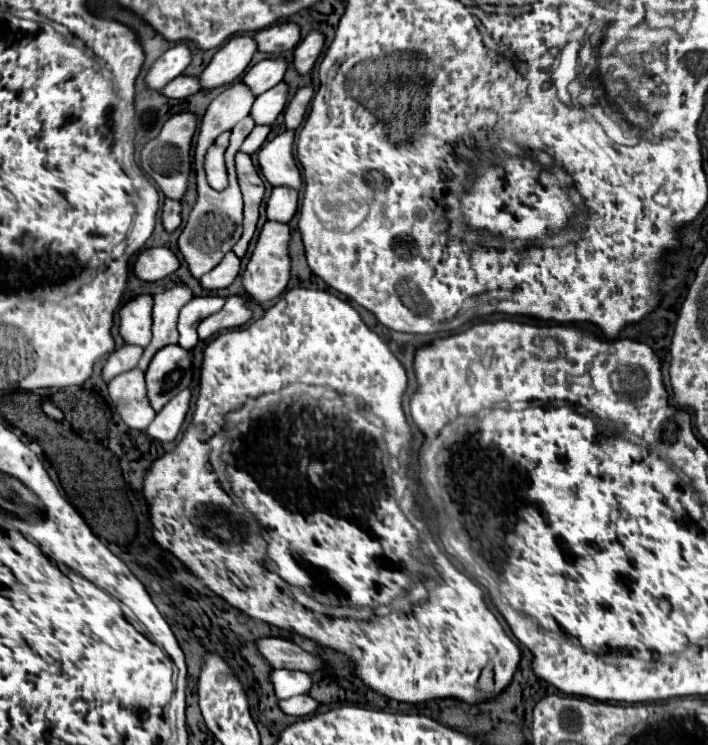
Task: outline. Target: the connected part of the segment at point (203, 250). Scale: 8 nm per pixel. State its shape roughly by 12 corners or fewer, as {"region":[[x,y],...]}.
{"region":[[196,146],[198,200],[178,238],[200,278],[242,236],[240,190],[214,190]]}

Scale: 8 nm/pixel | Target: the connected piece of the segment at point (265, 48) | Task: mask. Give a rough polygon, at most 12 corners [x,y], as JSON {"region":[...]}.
{"region":[[274,22],[254,34],[258,50],[280,54],[296,48],[300,26]]}

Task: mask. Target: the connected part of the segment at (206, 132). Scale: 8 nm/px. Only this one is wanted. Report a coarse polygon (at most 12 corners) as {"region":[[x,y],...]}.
{"region":[[234,82],[214,98],[200,122],[198,142],[212,142],[246,118],[256,96]]}

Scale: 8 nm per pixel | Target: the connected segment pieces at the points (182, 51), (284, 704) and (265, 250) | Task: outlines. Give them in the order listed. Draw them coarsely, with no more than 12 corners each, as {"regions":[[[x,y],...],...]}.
{"regions":[[[172,46],[148,70],[148,86],[162,90],[180,76],[192,54]],[[302,694],[280,700],[280,708],[290,716],[316,712],[318,702]],[[268,220],[242,274],[254,302],[290,280],[290,228]]]}

